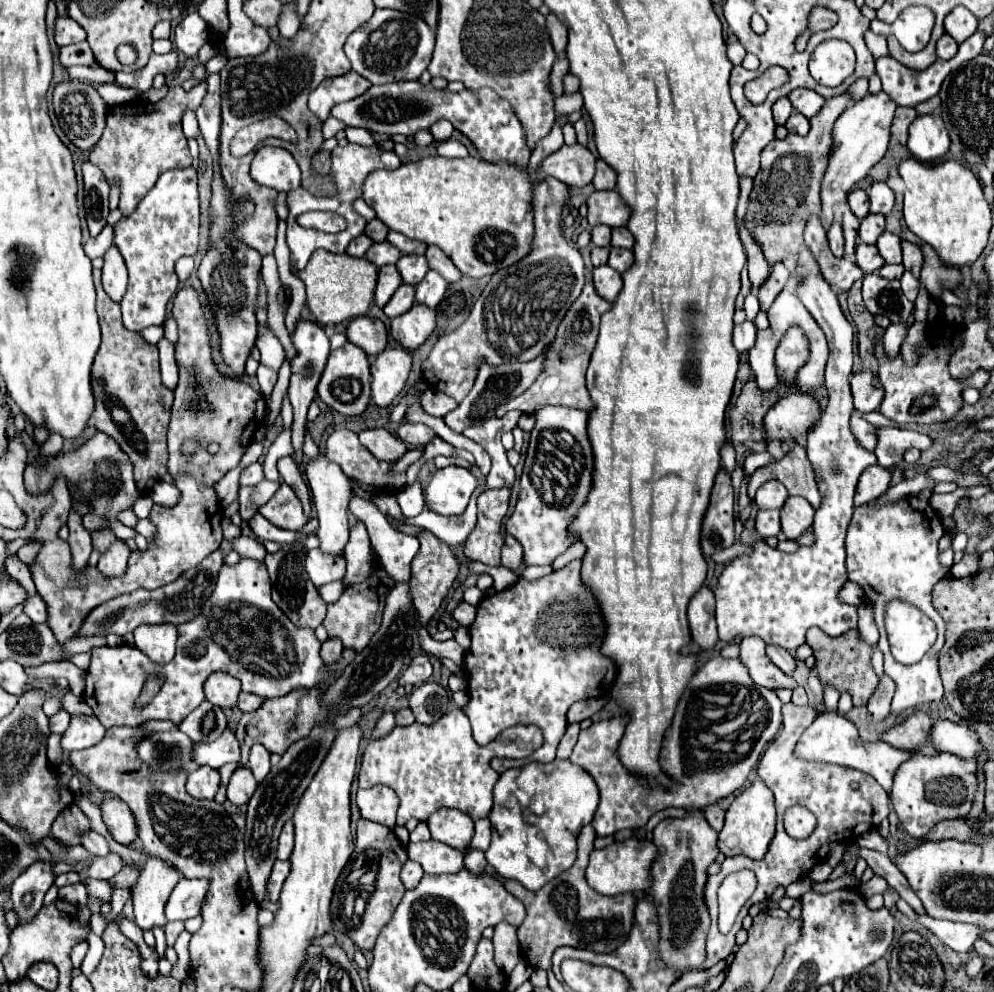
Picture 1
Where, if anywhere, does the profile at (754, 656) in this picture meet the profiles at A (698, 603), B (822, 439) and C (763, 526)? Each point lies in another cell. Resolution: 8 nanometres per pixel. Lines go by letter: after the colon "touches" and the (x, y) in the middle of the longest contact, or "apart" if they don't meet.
A: apart
B: touches (756, 636)
C: apart

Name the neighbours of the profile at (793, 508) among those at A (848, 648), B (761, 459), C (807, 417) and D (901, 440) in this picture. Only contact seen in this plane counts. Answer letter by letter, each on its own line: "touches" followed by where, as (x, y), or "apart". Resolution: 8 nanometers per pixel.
A: apart
B: apart
C: apart
D: apart

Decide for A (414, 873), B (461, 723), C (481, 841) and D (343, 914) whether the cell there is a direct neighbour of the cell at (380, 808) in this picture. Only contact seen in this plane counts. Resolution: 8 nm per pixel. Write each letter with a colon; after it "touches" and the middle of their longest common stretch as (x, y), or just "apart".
A: apart
B: touches (392, 790)
C: apart
D: touches (377, 822)

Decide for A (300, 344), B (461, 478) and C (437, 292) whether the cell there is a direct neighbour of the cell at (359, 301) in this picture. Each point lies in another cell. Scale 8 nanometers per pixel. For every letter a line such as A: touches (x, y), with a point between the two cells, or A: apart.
A: touches (319, 323)
B: apart
C: apart

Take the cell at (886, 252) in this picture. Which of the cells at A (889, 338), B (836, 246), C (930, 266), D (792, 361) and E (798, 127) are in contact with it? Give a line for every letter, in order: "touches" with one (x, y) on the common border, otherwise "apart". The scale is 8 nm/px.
A: apart
B: apart
C: apart
D: apart
E: apart

